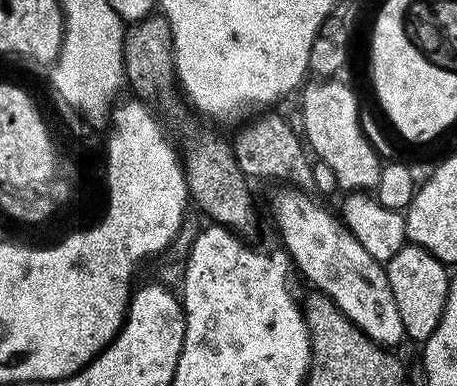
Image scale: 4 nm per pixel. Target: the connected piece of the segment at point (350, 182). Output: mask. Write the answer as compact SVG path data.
M319 78L314 81L316 84L308 83L302 89L301 132L314 159L333 170L336 185L340 189L344 188L344 193L370 193L381 178L383 164L375 153L374 146L367 141L367 136L363 133L363 124L359 121L359 100L355 97L354 90L341 81L339 78Z

